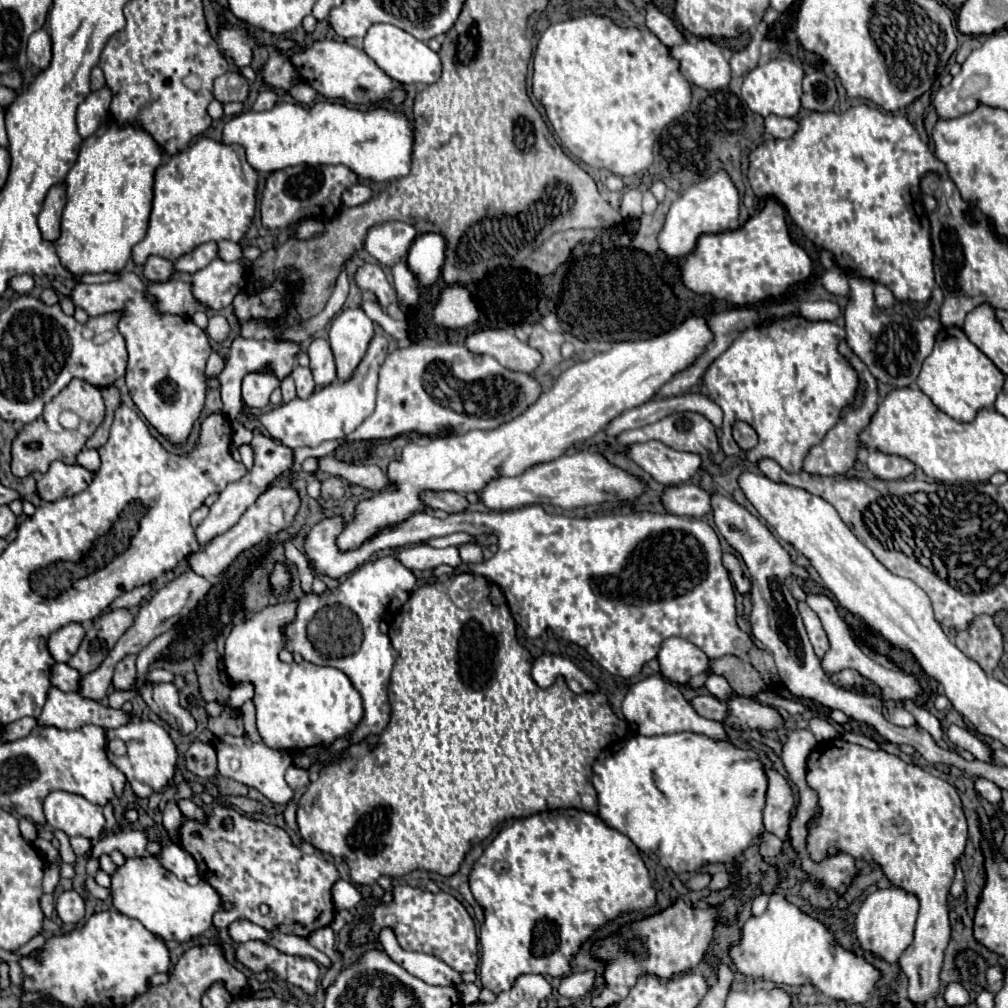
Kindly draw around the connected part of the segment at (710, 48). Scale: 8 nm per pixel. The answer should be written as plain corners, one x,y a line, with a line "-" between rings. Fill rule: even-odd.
690,35
684,44
672,46
670,54
678,60
680,74
698,88
720,90
730,82
730,66
710,38

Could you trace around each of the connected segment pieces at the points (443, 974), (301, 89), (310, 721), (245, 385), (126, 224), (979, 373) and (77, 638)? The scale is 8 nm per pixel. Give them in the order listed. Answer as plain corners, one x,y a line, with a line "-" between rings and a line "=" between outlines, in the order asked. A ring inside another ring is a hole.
390,928
380,932
380,942
382,942
386,954
396,964
406,968
412,976
416,976
428,984
434,984
434,986
460,986
462,978
456,970
452,970
448,964
444,964
442,960
438,960
430,954
410,952
410,950
400,948
400,944
=
300,82
300,84
291,88
288,93
297,103
307,106
311,106
314,103
317,95
317,92
306,82
=
296,602
268,606
266,610
252,616
248,622
234,626
234,630
230,632
230,636
226,640
224,666
234,684
252,682
256,686
256,692
254,692
256,722
258,722
258,732
260,732
264,744
270,748
276,748
276,750
300,752
308,746
330,744
332,740
336,740
340,736
348,736
362,718
362,700
360,700
360,694
350,684
350,680
346,678
346,674
336,668
314,666
310,662
284,664
278,660
278,648
282,648
282,644
284,644
284,640
280,638
278,632
286,622
290,622
294,618
294,610
296,610
=
246,374
242,382
242,400
248,408
264,408
270,402
272,390
280,382
272,374
=
104,122
96,134
86,138
80,146
78,160
66,176
66,208
62,214
62,234
56,240
56,252
62,264
74,274
100,274
118,272
124,268
132,254
132,246
146,236
148,216
152,208
154,172
162,164
164,150
156,144
154,136
140,126
118,126
116,122
=
958,326
942,328
936,334
932,354
924,360
922,372
916,380
918,388
952,420
972,422
982,408
992,408
996,396
1002,390
1006,376
994,366
994,362
982,354
=
68,624
50,636
48,650
56,662
68,662
68,658
78,650
82,638
84,638
82,624

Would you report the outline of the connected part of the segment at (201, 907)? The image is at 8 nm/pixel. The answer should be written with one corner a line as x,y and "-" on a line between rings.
130,858
112,876
112,898
118,912
138,920
152,934
164,942
186,942
200,936
210,928
212,916
220,910
232,910
232,904
224,902
222,896
208,882
196,886
180,882
172,872
164,870
156,858

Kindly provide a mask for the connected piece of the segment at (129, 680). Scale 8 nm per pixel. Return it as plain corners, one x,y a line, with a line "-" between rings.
126,656
124,660
120,660
120,664
116,664
114,680
112,680
112,686
116,690
134,688
134,684
136,684
136,658
138,656

